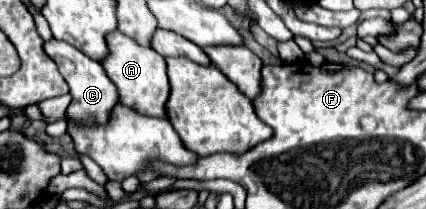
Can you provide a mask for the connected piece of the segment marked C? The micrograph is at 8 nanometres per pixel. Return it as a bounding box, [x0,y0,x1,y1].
[44,39,118,125]

